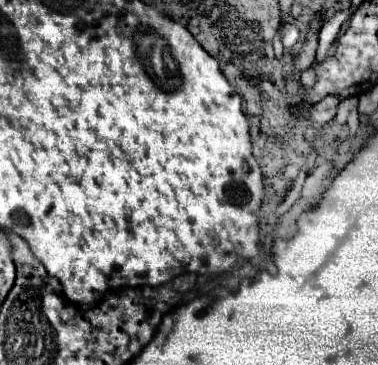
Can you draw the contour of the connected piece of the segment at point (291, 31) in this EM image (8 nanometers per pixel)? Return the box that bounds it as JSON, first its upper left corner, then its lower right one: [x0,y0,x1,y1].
[282,24,300,48]

